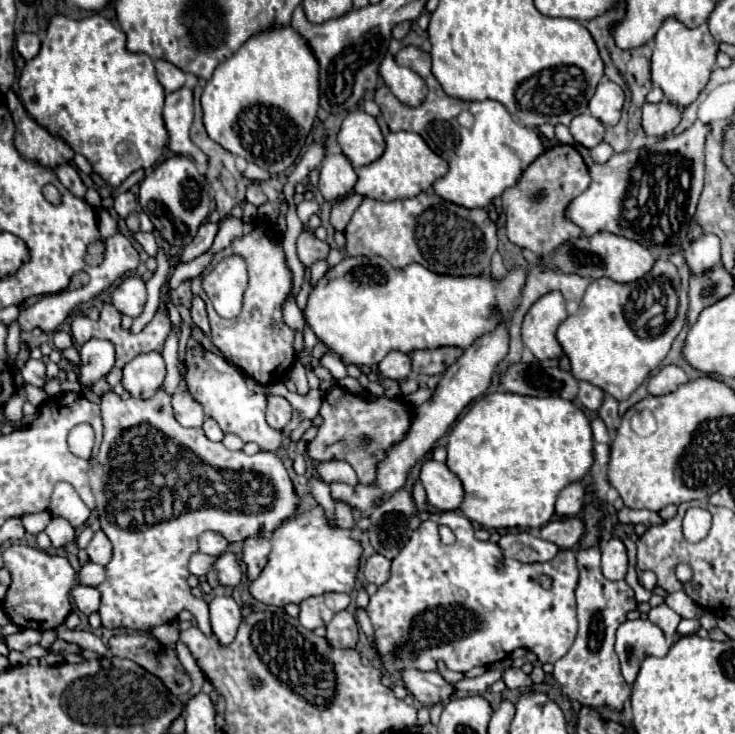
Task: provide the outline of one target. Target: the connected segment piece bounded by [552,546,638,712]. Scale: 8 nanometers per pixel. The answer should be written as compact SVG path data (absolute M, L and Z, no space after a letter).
M588 548L588 550L578 550L578 570L580 570L580 580L576 586L576 602L578 602L578 636L572 644L572 648L568 650L566 656L562 656L556 664L554 664L554 680L560 686L560 692L564 698L568 700L578 700L580 704L586 706L594 706L594 708L610 708L616 712L624 710L626 700L630 698L630 686L626 684L622 672L620 672L620 664L618 664L618 656L614 652L614 634L616 628L626 622L626 614L630 610L638 608L638 602L634 598L634 590L626 584L626 580L606 580L602 570L600 570L600 550Z

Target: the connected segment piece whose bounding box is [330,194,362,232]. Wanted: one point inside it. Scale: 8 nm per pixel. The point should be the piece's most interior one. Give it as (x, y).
(342, 212)

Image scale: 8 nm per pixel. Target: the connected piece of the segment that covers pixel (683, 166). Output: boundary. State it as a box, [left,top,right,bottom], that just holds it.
[564,120,710,258]

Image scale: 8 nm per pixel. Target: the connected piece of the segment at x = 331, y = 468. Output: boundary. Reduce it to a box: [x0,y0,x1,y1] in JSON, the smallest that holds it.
[316,460,356,484]

